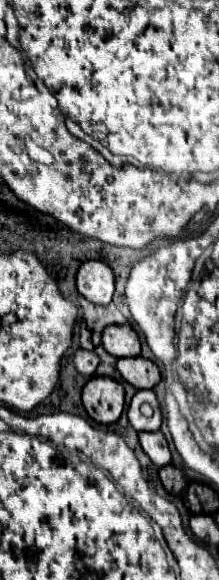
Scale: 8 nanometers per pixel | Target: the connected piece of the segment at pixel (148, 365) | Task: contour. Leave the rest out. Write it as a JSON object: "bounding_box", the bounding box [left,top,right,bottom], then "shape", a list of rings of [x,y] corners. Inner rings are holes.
{"bounding_box":[118,356,160,388],"shape":[[[142,356],[136,358],[120,358],[118,360],[118,372],[122,378],[132,384],[134,388],[154,388],[160,382],[160,370],[152,360],[146,360]]]}

